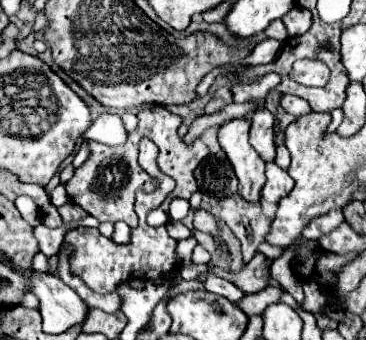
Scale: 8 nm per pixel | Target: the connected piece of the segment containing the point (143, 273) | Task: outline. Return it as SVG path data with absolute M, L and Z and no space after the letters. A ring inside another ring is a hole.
M142 139L140 141L140 165L142 169L150 175L156 177L160 181L160 187L154 193L136 193L134 209L138 215L138 227L132 229L130 233L130 243L126 245L118 245L112 239L100 235L98 229L92 227L78 227L78 229L70 229L64 237L64 245L68 245L72 249L70 253L70 267L72 267L72 275L80 277L90 289L94 289L96 293L112 293L114 287L118 283L130 281L130 279L166 279L170 271L176 269L176 241L172 237L168 237L166 227L150 227L146 223L146 215L160 207L160 203L168 197L168 193L172 193L174 189L174 179L168 177L166 173L160 171L158 167L158 147L152 145L150 139Z

